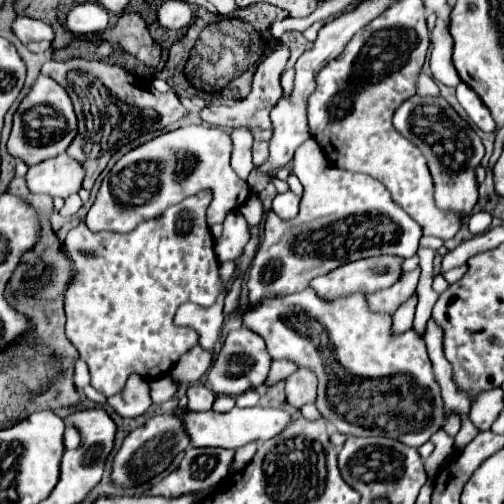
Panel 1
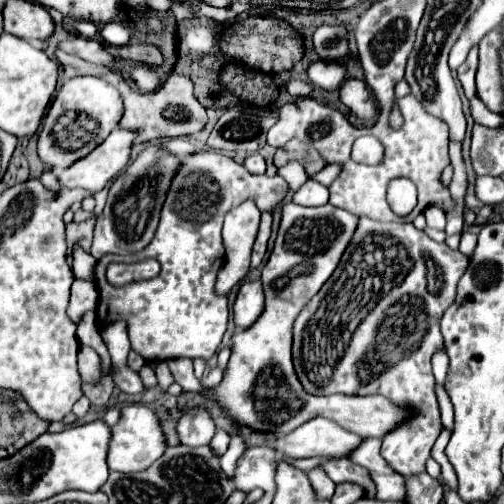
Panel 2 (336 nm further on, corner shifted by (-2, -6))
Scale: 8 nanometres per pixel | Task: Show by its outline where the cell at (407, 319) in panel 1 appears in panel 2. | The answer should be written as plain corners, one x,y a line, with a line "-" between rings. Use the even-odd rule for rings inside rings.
311,468
311,470
307,472
307,476
309,476
309,482
311,482
311,486
313,486
313,492
315,492
315,496
317,496
319,500
329,500
329,498
333,496
335,484
331,484
331,480
325,476
323,470

